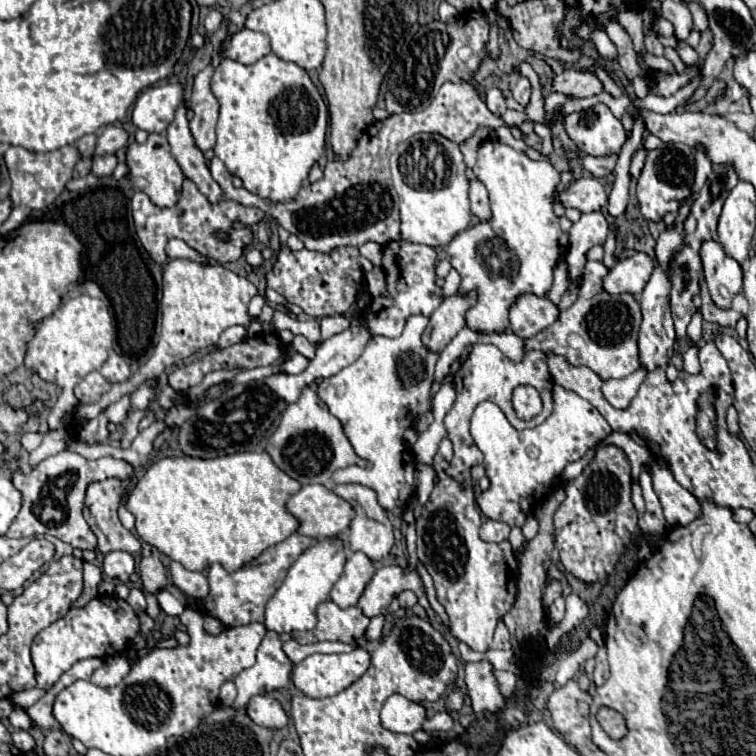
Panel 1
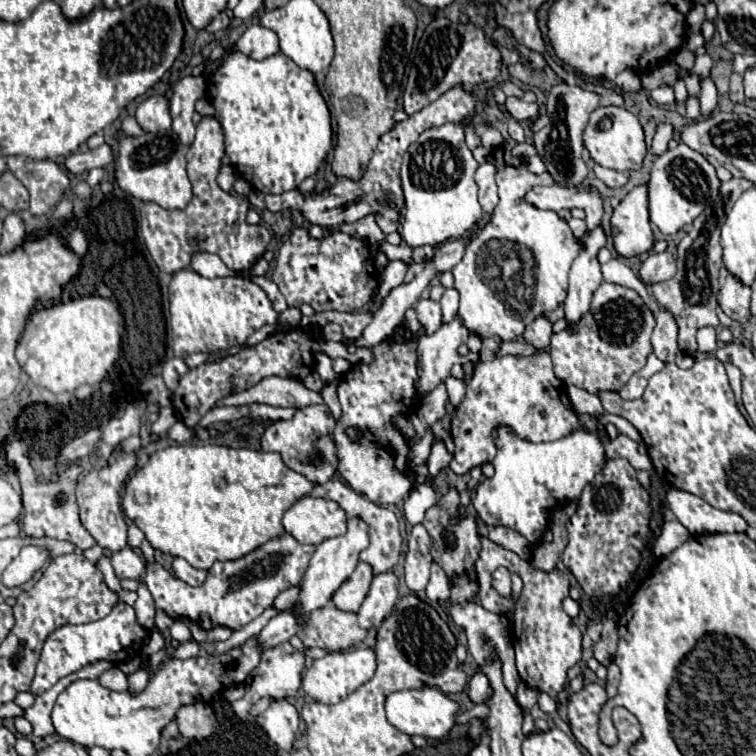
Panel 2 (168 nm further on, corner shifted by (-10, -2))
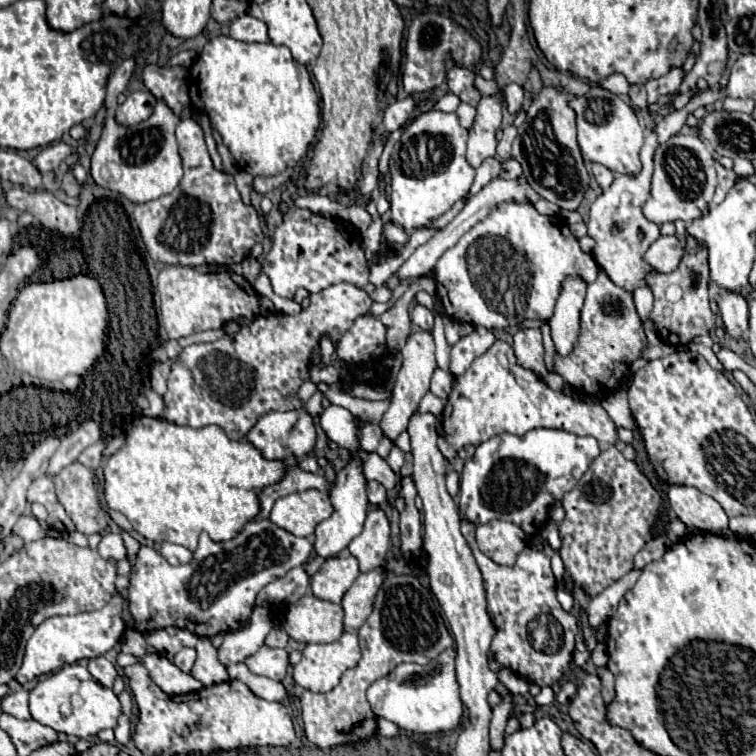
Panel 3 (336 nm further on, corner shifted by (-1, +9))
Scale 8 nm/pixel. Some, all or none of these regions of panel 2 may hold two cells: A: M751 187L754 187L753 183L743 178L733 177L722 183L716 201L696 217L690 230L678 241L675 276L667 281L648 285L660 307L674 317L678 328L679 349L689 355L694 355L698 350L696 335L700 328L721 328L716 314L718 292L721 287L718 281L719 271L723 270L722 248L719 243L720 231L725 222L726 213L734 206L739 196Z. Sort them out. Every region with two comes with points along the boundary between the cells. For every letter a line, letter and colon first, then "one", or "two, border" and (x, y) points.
A: one

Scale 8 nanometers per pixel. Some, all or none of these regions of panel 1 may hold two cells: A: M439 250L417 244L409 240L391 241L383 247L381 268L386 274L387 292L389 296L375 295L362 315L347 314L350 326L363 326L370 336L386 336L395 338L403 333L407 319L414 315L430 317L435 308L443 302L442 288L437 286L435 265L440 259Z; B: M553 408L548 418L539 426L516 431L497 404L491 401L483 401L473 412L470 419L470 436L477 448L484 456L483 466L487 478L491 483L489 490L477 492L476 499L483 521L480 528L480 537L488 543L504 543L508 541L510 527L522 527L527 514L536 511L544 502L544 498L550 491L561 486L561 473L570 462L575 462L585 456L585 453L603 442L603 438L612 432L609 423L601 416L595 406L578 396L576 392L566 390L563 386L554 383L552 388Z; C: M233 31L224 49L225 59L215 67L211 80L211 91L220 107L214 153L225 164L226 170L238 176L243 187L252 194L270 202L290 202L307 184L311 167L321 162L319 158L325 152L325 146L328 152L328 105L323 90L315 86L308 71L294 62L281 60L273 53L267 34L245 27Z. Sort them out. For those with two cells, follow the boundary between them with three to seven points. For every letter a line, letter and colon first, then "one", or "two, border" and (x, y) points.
A: one
B: two, border (483, 518), (503, 521), (509, 527)
C: two, border (272, 51), (249, 64), (225, 57)

